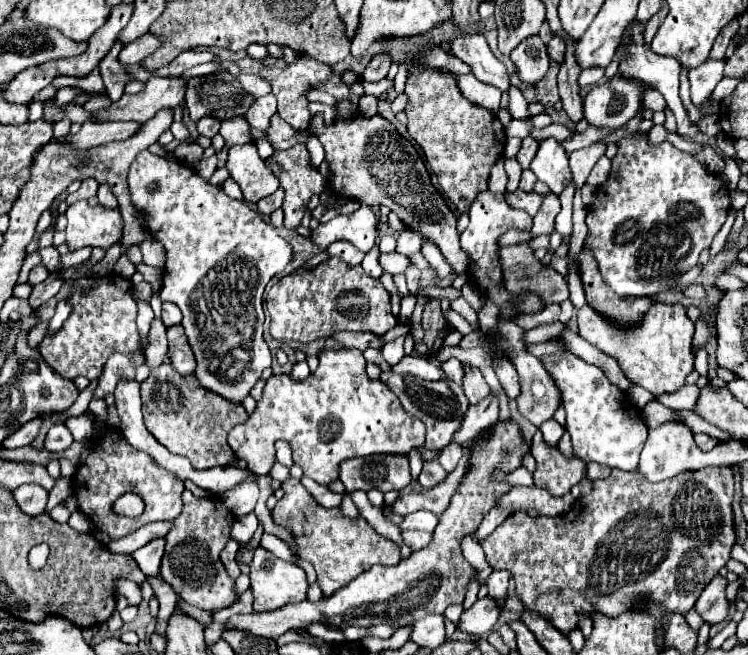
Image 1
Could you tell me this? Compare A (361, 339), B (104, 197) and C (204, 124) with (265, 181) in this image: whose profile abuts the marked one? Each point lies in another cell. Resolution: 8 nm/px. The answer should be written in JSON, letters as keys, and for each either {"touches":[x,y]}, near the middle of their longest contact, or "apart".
{"A":"apart","B":"apart","C":"apart"}

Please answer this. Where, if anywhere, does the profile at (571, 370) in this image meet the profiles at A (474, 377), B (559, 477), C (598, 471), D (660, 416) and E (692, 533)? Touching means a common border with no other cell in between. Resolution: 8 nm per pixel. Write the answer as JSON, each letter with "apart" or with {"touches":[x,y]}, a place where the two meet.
{"A":"apart","B":{"touches":[579,459]},"C":{"touches":[600,463]},"D":{"touches":[643,420]},"E":{"touches":[623,469]}}

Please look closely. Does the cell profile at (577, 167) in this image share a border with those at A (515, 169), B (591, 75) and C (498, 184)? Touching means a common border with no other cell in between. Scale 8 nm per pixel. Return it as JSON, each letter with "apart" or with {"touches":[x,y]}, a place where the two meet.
{"A":"apart","B":"apart","C":"apart"}

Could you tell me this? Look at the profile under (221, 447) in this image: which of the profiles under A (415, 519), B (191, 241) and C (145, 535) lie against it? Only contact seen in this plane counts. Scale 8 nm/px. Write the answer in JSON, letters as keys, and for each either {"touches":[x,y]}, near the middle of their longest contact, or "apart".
{"A":"apart","B":{"touches":[214,392]},"C":"apart"}

